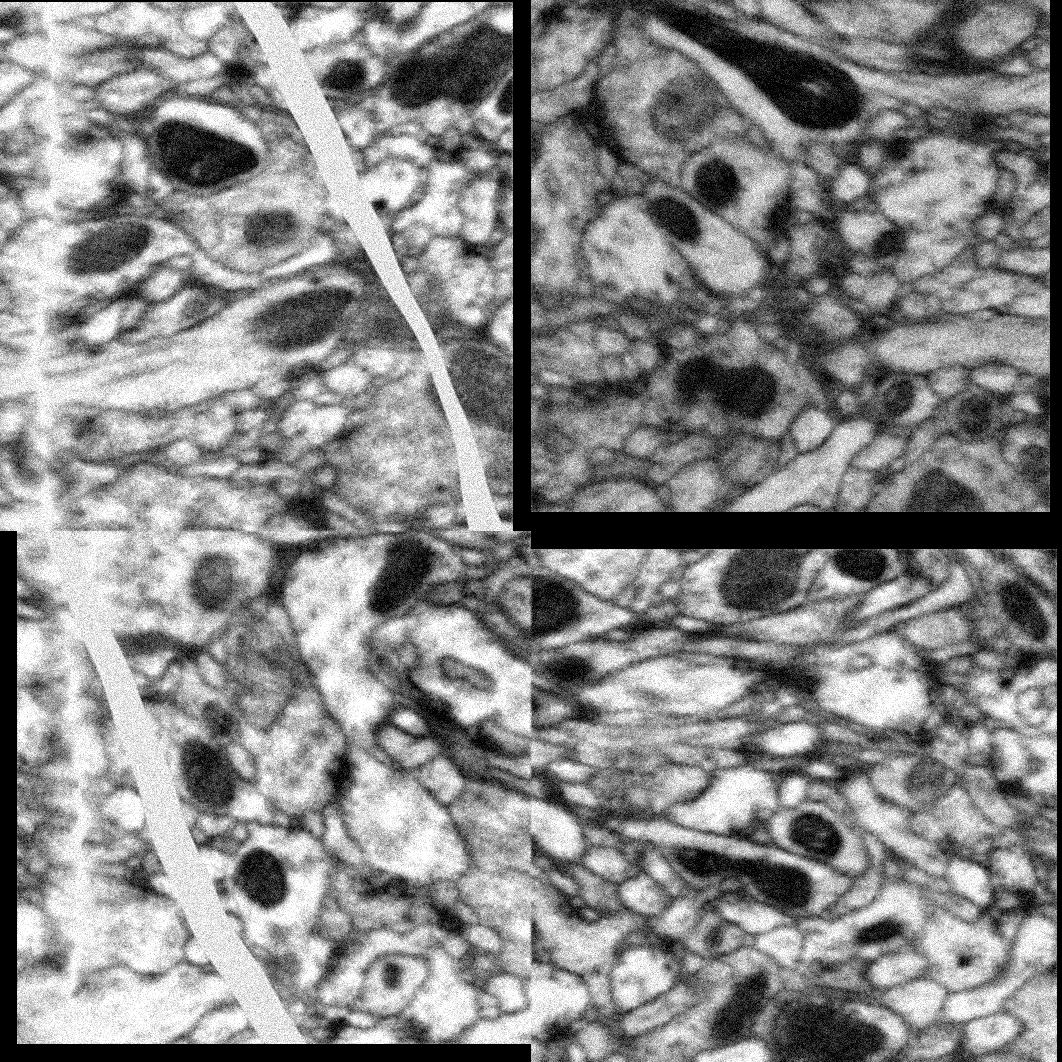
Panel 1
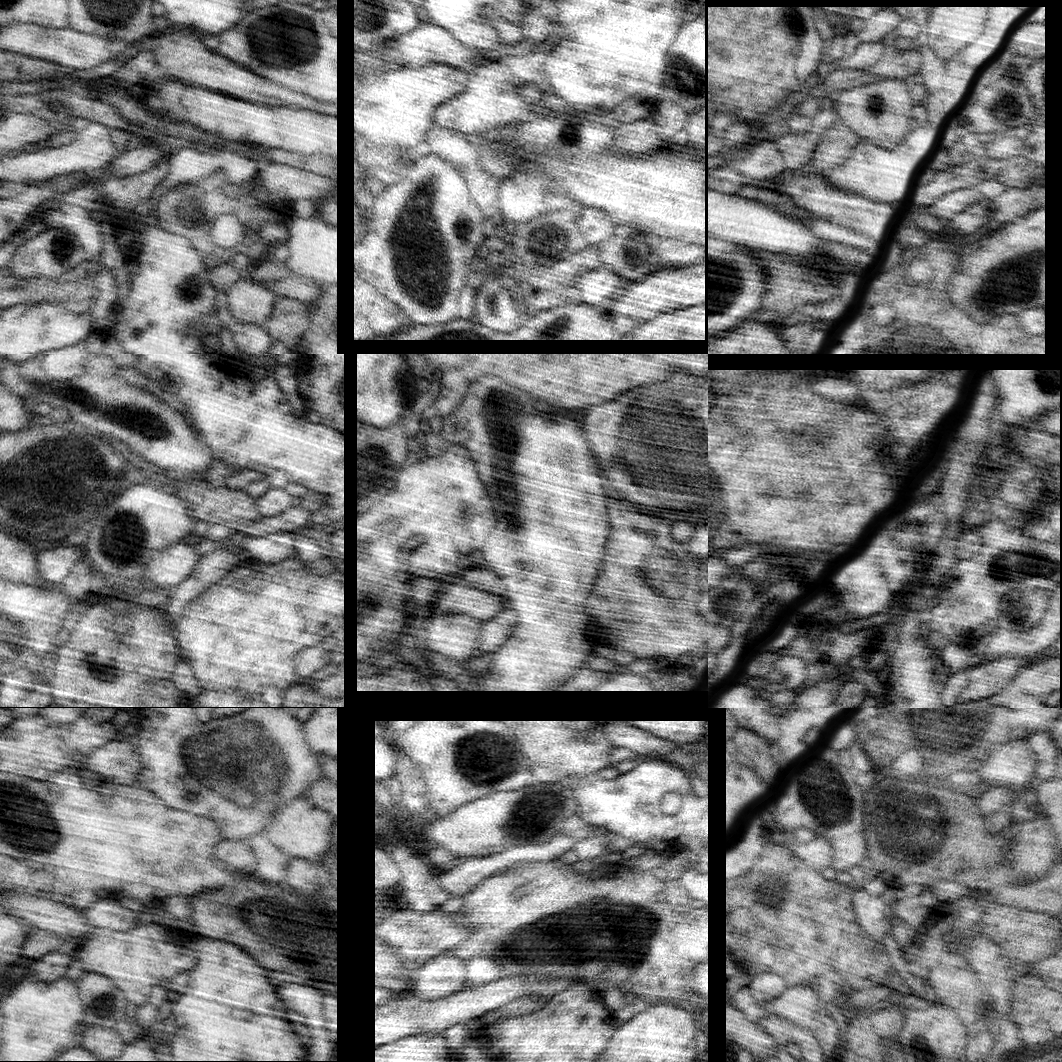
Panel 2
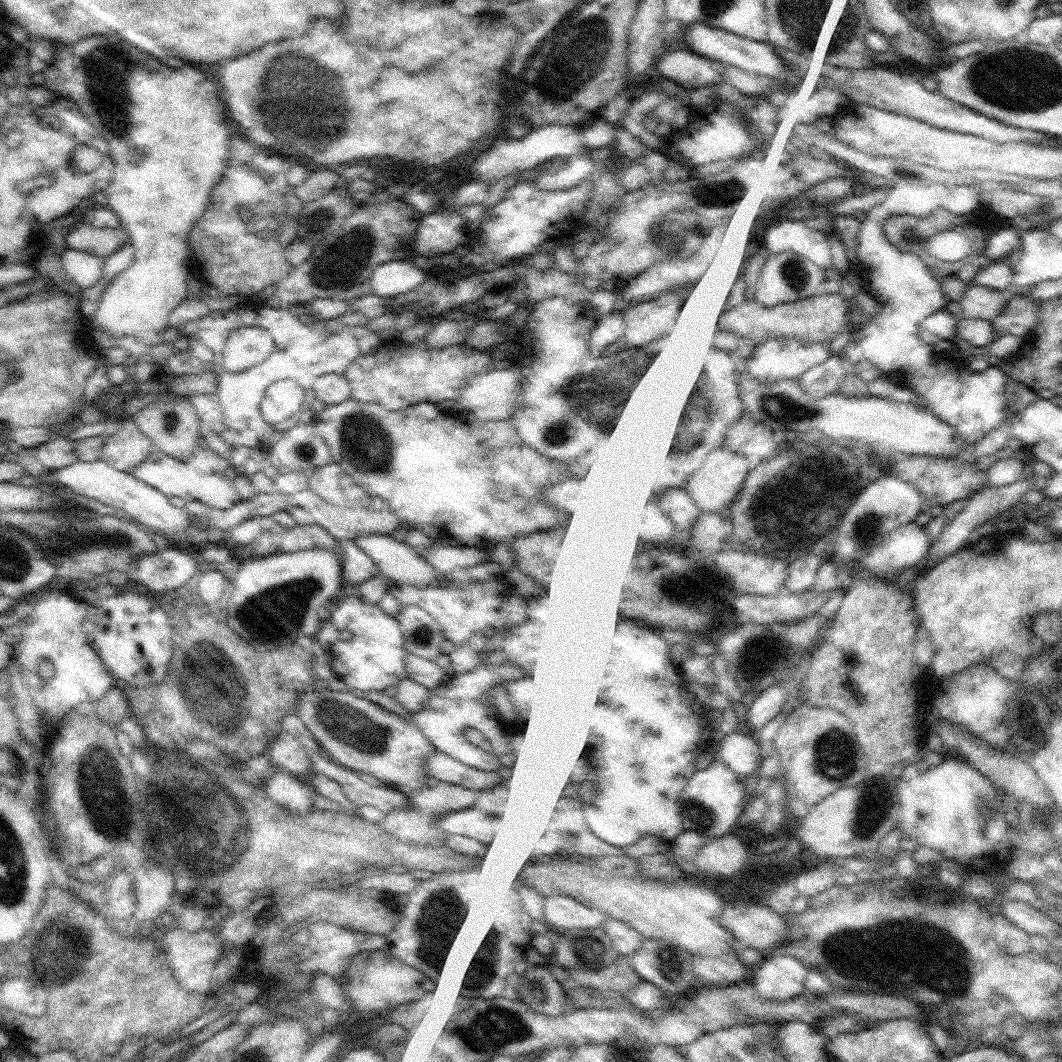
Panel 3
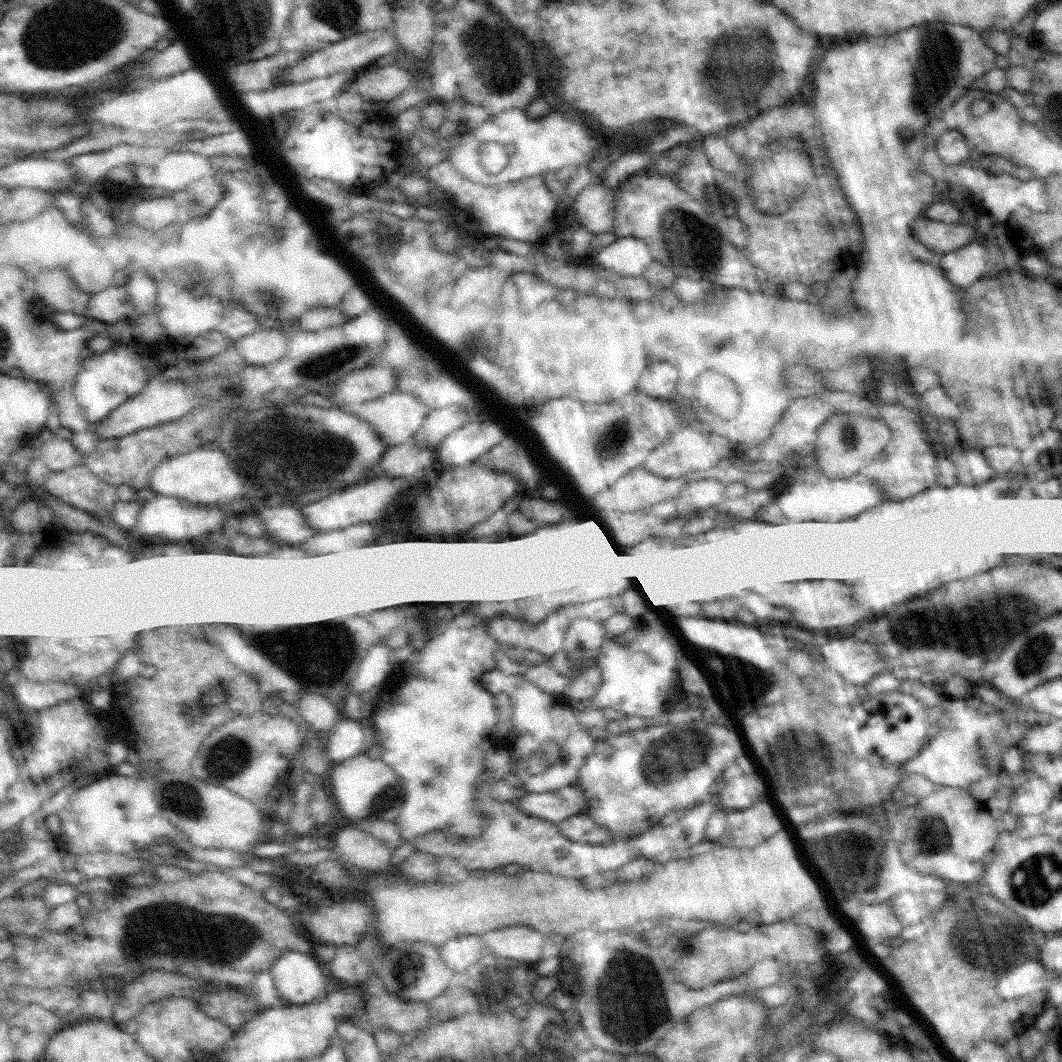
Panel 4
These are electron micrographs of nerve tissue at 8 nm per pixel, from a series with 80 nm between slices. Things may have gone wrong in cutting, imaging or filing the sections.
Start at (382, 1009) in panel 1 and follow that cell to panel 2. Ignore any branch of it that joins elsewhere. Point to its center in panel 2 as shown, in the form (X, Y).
(884, 113)

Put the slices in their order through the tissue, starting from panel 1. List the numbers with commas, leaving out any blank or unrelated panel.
1, 4, 3, 2

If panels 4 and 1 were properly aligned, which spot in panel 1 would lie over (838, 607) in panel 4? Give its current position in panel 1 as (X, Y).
(347, 70)

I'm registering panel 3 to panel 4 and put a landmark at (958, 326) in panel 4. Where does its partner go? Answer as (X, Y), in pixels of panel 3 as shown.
(92, 320)

